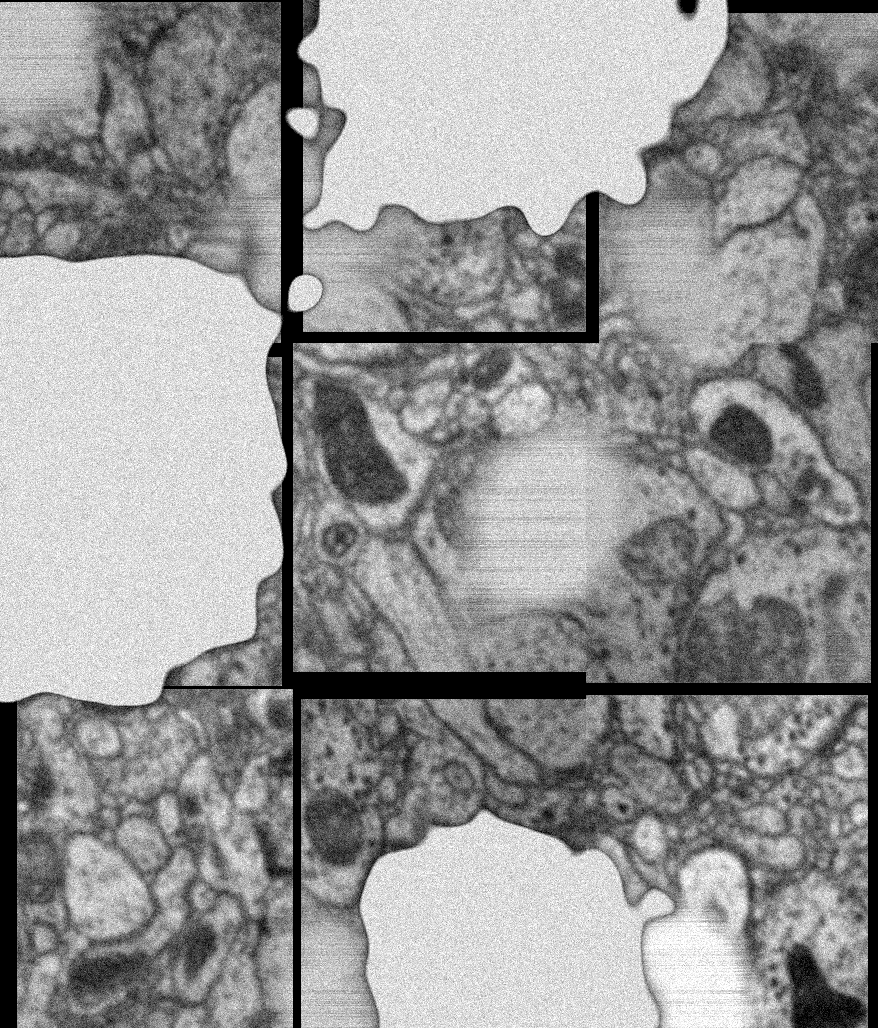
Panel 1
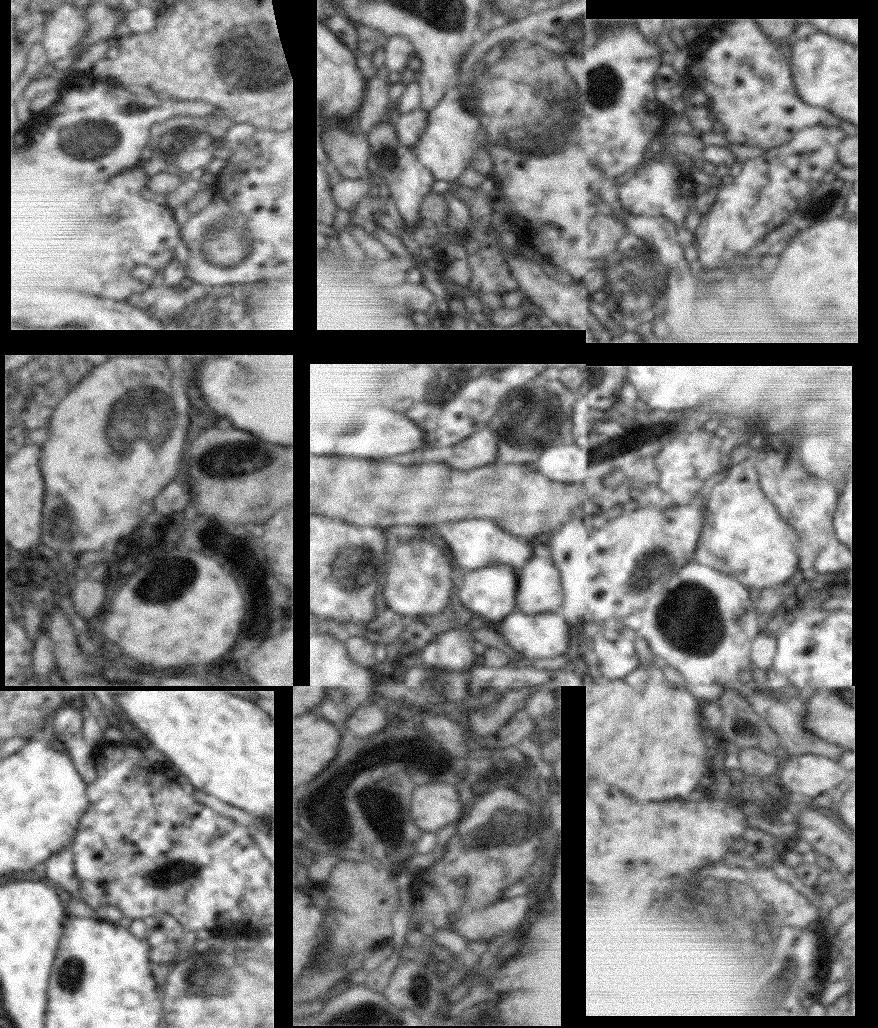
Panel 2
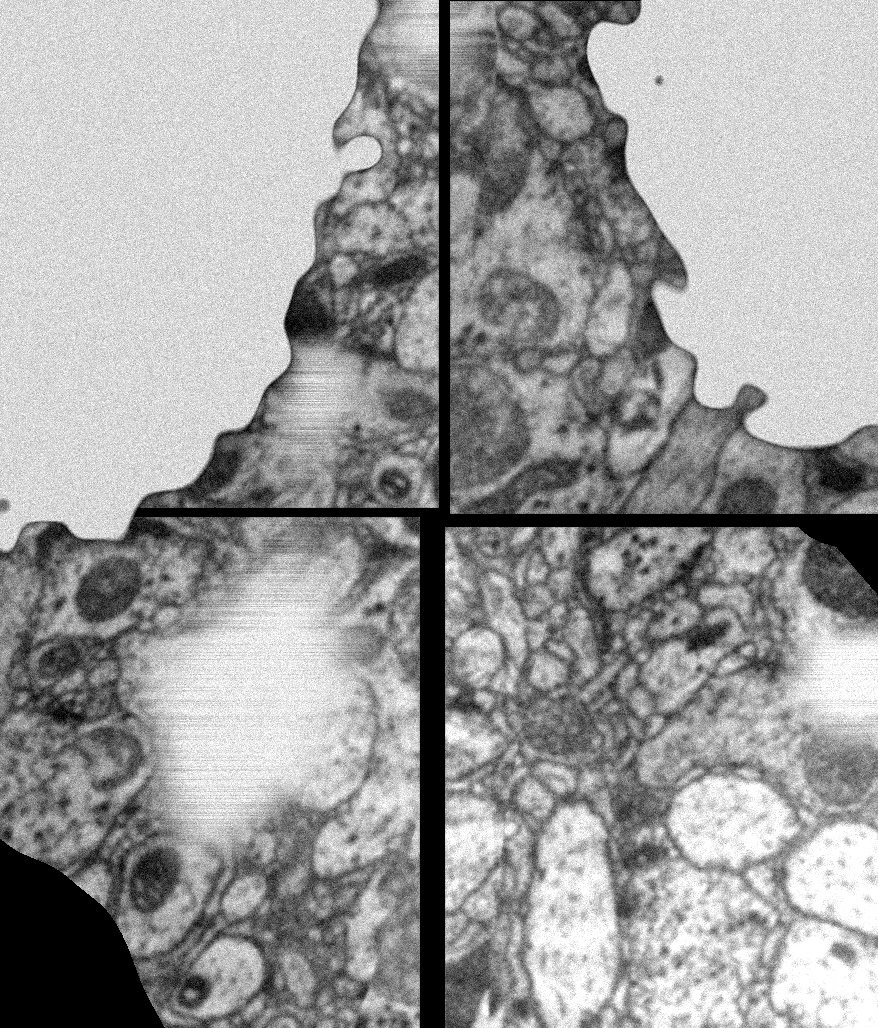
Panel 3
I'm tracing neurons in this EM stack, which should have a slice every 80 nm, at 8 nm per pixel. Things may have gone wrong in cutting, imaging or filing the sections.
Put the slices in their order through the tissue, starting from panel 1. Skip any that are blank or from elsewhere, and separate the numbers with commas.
1, 3, 2

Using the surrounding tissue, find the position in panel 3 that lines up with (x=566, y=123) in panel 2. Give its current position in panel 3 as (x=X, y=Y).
(x=474, y=163)

